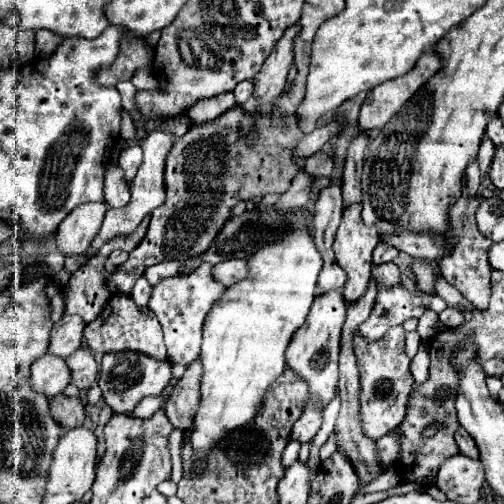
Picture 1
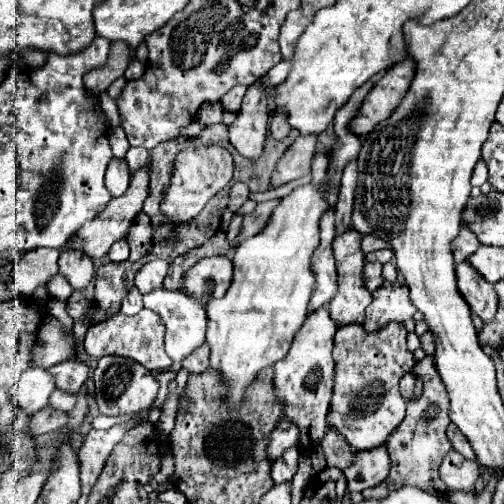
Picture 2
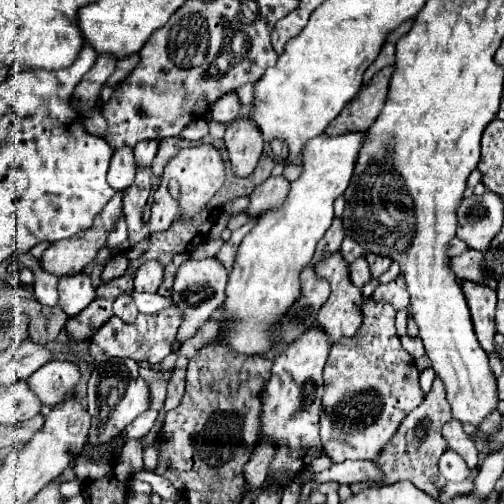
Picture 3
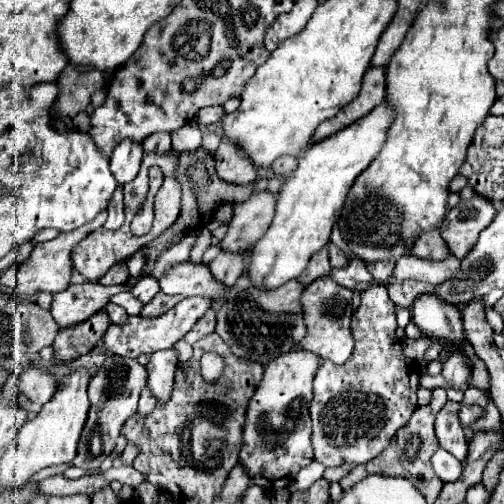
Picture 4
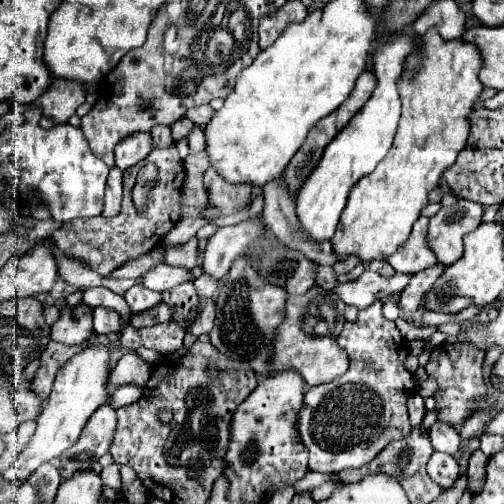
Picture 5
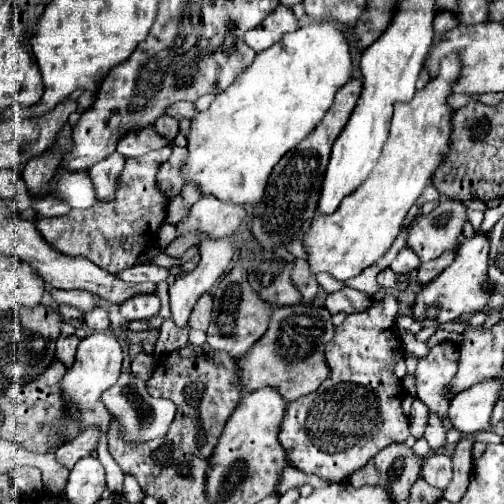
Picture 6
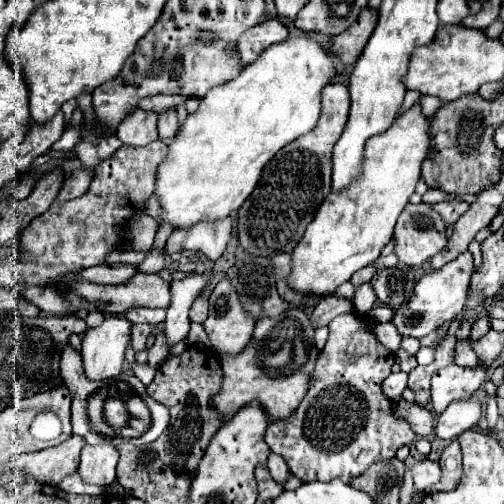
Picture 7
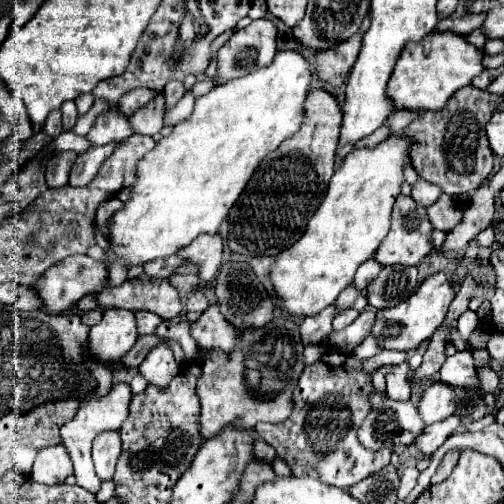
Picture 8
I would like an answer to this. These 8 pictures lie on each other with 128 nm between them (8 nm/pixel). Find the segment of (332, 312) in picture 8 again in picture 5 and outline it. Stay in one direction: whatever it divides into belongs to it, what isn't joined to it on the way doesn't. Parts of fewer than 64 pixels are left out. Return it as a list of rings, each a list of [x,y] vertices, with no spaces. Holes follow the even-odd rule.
[[[364,270],[364,274],[352,282],[340,284],[338,288],[334,288],[336,294],[342,296],[342,300],[346,304],[352,304],[356,308],[366,308],[370,306],[374,300],[382,300],[390,294],[396,294],[400,290],[404,290],[408,286],[408,282],[412,280],[414,274],[404,274],[404,272],[396,272],[390,278],[384,278],[376,272]]]

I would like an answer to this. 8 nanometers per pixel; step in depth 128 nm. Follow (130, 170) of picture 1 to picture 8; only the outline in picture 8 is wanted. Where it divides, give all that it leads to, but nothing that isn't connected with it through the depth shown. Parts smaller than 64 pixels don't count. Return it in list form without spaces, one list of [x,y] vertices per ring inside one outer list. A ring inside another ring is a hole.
[[[172,82],[164,88],[164,100],[166,100],[166,110],[170,110],[180,98],[184,96],[184,86],[182,82]]]

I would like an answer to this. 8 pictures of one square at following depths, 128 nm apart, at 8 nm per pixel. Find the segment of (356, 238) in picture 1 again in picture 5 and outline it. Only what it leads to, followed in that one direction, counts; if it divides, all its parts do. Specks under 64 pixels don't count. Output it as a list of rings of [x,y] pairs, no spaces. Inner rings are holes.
[[[312,286],[302,296],[288,298],[288,312],[284,324],[280,324],[280,332],[276,334],[276,356],[270,372],[278,372],[284,368],[296,368],[308,386],[324,384],[342,376],[348,370],[348,354],[336,344],[336,336],[342,332],[346,322],[344,318],[344,300],[320,286]]]

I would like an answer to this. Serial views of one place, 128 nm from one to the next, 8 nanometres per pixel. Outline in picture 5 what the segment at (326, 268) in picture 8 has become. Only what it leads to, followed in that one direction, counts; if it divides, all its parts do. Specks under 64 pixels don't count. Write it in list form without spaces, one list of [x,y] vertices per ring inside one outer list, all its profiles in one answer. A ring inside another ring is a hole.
[[[432,26],[424,36],[420,36],[418,50],[408,56],[404,66],[404,76],[400,78],[400,100],[402,100],[402,118],[398,124],[398,132],[392,148],[384,156],[384,160],[376,166],[374,172],[356,182],[348,196],[348,204],[340,216],[340,224],[332,238],[334,252],[338,258],[348,254],[356,254],[362,262],[386,260],[394,254],[410,236],[414,222],[420,218],[422,208],[426,208],[428,194],[440,184],[442,174],[450,168],[458,154],[466,148],[466,140],[470,134],[470,112],[476,108],[484,86],[478,80],[478,72],[482,66],[482,52],[476,44],[470,44],[462,38],[444,40],[438,34],[438,28]]]

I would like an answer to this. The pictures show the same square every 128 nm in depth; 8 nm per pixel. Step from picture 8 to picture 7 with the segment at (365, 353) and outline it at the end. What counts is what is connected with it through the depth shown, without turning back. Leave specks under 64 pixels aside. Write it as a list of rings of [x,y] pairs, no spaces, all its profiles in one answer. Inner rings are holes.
[[[376,324],[376,336],[380,336],[380,342],[388,344],[388,348],[392,348],[394,352],[400,348],[402,334],[394,324]]]

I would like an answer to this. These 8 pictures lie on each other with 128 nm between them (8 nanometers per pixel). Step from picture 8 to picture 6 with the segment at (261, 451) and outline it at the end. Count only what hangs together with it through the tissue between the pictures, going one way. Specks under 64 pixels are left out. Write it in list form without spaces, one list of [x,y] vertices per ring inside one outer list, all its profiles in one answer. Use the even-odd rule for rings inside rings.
[[[288,468],[286,472],[282,472],[282,480],[278,484],[278,494],[284,494],[294,486],[304,486],[304,484],[310,484],[314,488],[322,488],[322,486],[328,486],[330,482],[328,480],[324,482],[322,478],[318,478],[314,474],[304,474],[298,468]]]

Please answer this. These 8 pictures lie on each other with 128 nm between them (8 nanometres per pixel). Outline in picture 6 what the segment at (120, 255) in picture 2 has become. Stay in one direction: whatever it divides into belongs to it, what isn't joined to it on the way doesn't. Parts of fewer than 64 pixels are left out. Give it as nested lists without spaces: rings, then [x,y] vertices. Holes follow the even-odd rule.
[[[114,152],[108,160],[102,160],[100,164],[94,164],[92,168],[88,168],[92,182],[96,184],[98,200],[106,200],[106,202],[114,200],[122,170],[124,170],[124,156],[120,156],[118,152]]]

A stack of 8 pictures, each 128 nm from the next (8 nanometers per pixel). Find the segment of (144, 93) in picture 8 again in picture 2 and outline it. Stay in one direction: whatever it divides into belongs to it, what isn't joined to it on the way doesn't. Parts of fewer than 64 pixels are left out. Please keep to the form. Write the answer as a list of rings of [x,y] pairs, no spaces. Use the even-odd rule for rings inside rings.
[[[236,86],[236,88],[232,88],[228,94],[224,94],[224,96],[222,96],[224,110],[238,110],[240,104],[242,104],[244,94],[246,94],[246,86]]]

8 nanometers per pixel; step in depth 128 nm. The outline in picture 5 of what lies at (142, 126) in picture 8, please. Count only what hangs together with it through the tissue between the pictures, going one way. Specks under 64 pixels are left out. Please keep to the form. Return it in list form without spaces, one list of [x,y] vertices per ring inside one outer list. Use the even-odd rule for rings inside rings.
[[[183,117],[171,126],[172,138],[174,142],[186,138],[190,131],[197,126],[189,119]],[[140,132],[136,136],[128,136],[128,140],[122,140],[116,146],[116,168],[120,170],[128,170],[132,166],[136,166],[140,160],[144,160],[152,150],[152,142],[150,142],[150,134],[148,132]]]

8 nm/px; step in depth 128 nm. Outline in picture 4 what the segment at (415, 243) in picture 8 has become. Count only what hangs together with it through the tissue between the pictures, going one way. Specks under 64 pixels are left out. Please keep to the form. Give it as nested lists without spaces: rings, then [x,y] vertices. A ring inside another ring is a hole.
[[[476,194],[472,200],[460,202],[454,206],[444,222],[442,238],[448,242],[448,248],[452,256],[464,258],[472,246],[476,244],[480,232],[496,218],[496,208],[492,202],[480,194]]]

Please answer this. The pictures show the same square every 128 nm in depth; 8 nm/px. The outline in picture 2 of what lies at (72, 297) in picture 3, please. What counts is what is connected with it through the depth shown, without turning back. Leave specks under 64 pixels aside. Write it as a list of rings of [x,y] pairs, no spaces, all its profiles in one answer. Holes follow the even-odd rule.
[[[70,246],[60,248],[58,264],[60,264],[60,272],[68,278],[68,282],[72,284],[74,290],[84,290],[94,276],[92,260],[82,250],[76,250]]]

